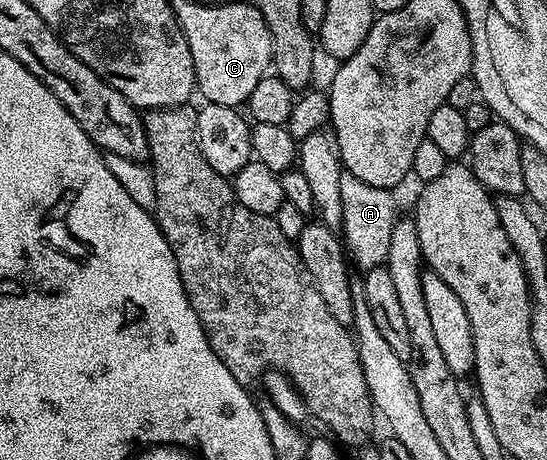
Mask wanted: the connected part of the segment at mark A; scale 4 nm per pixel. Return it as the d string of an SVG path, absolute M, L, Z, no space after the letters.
M342 170L339 193L342 194L343 204L341 235L350 256L356 258L356 263L363 271L382 266L391 243L391 232L399 218L399 206L395 201L394 192L386 187L367 185L350 171Z

